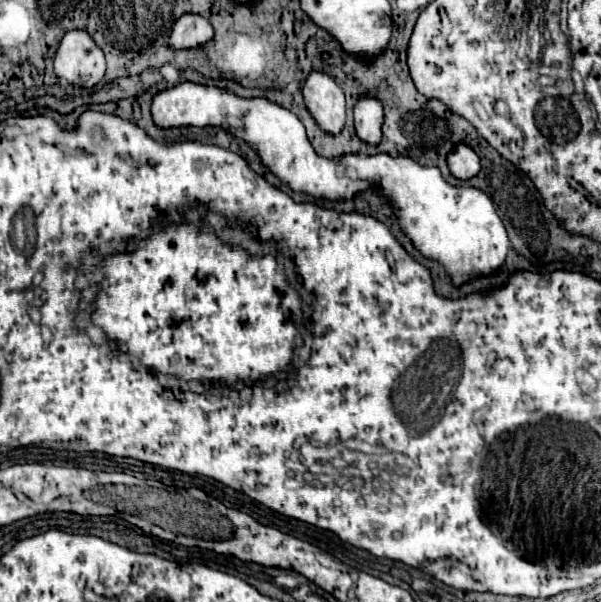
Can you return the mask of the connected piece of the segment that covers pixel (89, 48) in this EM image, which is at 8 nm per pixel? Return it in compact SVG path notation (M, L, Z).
M86 29L64 33L54 59L54 71L62 81L94 87L104 77L104 51Z

